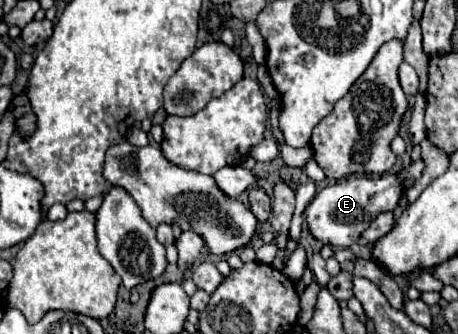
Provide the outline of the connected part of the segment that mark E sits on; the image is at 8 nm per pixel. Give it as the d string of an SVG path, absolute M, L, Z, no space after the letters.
M386 174L386 176L352 176L348 180L336 182L334 186L326 186L320 190L312 204L306 206L306 222L310 234L330 246L348 248L354 244L362 232L370 226L370 222L380 214L398 208L402 198L402 176Z

